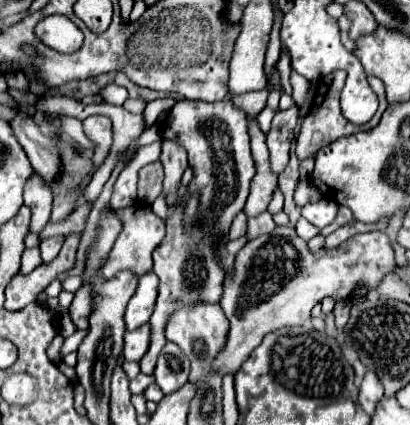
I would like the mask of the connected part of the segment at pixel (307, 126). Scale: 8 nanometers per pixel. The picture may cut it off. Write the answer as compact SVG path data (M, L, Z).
M336 70L330 80L318 82L312 108L306 114L306 118L302 120L302 126L300 126L300 132L298 132L298 138L296 138L296 154L298 154L300 160L304 160L308 156L314 156L320 148L328 146L330 142L338 140L340 136L348 136L348 134L356 134L356 132L366 130L366 126L356 126L356 124L348 122L340 112L340 92L344 87L346 76L344 70Z

